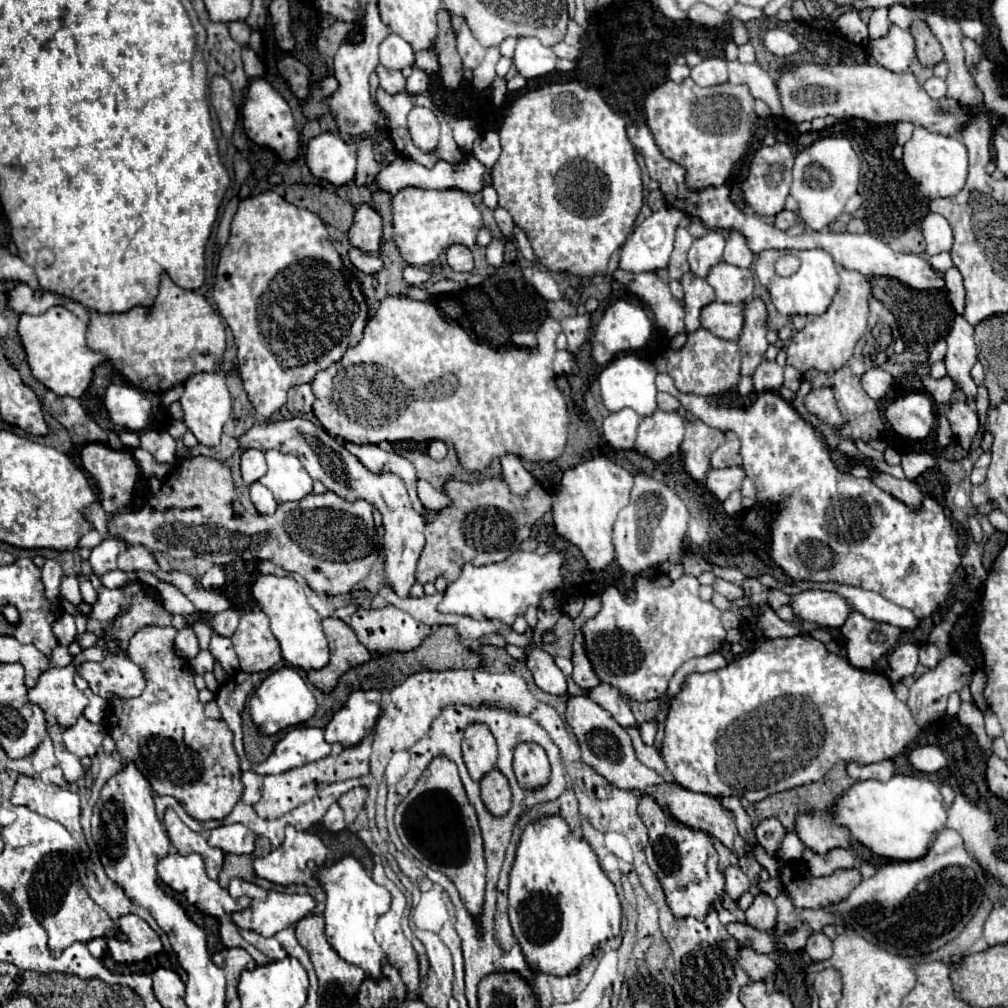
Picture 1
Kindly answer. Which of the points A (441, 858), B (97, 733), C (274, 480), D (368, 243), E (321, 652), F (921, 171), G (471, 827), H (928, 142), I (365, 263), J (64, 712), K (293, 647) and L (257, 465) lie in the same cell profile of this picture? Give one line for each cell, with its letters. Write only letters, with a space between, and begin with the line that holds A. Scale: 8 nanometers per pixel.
A G
B
C
D
E K
F H
I
J
L

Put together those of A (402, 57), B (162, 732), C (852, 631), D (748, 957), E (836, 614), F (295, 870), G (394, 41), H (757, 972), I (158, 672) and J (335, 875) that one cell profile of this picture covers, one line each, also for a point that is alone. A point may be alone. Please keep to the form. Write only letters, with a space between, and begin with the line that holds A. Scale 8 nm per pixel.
A G
B I
C
D H
E
F
J

